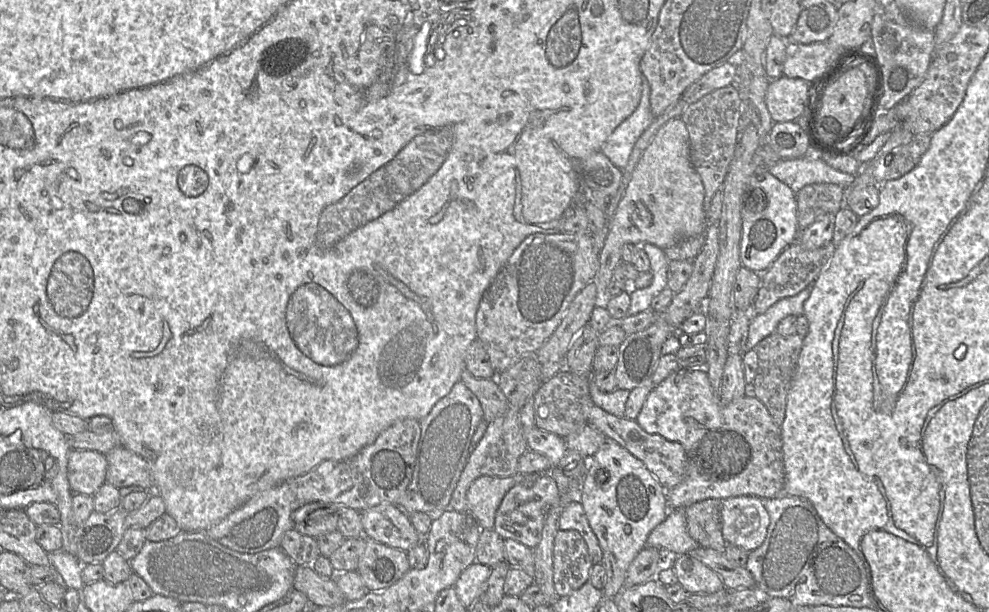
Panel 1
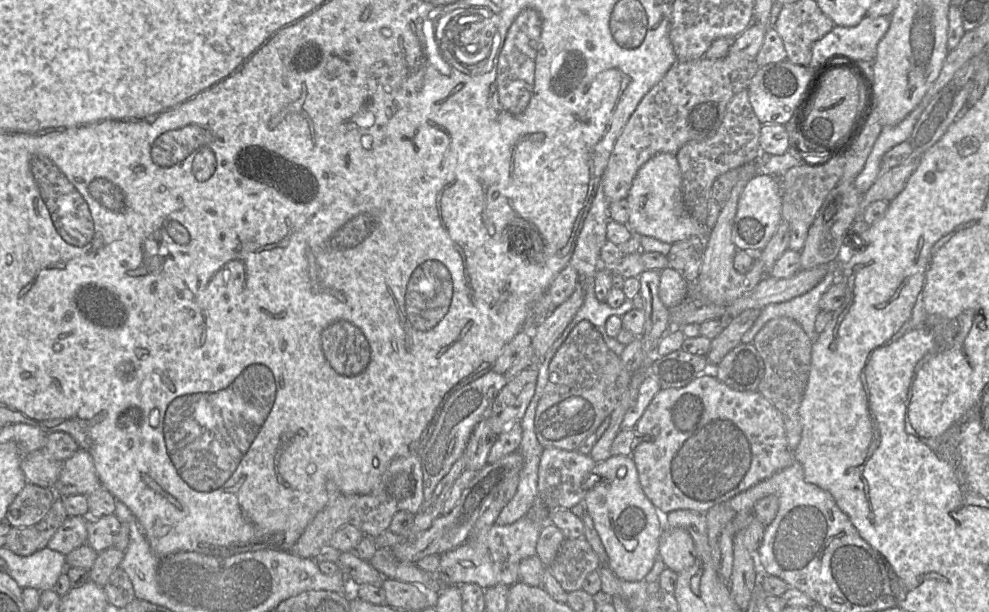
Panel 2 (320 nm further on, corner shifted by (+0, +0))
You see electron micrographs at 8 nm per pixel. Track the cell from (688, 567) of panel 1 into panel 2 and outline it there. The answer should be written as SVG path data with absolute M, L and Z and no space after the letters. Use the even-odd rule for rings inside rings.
M683 528L664 529L658 556L667 568L679 573L691 567L696 559L691 535Z

